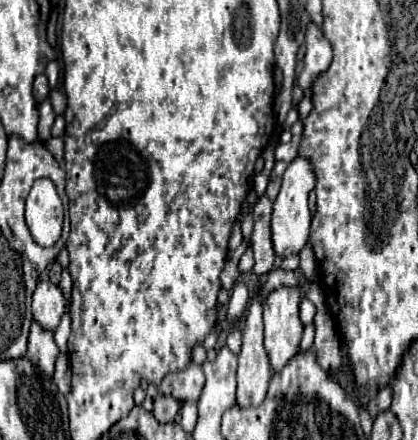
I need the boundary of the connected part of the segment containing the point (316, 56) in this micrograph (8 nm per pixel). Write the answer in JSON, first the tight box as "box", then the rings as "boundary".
{"box":[298,23,332,89],"boundary":[[[310,23],[308,33],[306,33],[306,57],[304,57],[304,69],[298,75],[298,85],[302,89],[308,89],[314,85],[318,75],[326,73],[332,61],[332,47],[326,41],[324,33]]]}

